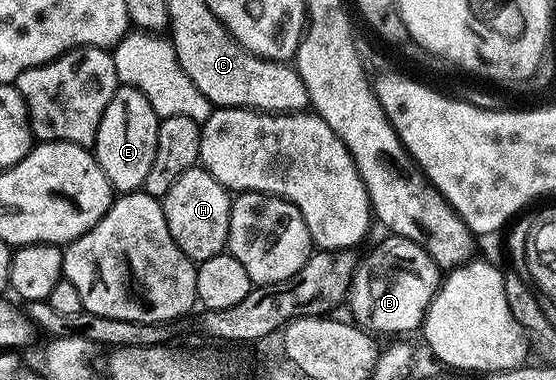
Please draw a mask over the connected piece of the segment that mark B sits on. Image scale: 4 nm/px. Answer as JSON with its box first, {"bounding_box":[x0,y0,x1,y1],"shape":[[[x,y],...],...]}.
{"bounding_box":[347,235,439,335],"shape":[[[385,235],[366,257],[358,260],[349,282],[347,306],[353,312],[352,320],[370,334],[409,335],[407,333],[412,329],[420,330],[425,311],[437,293],[438,284],[439,267],[424,244],[406,237]]]}

